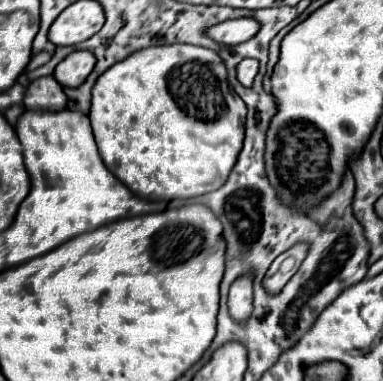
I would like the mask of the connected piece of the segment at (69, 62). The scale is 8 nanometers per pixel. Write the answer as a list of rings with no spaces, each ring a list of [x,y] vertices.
[[[73,52],[69,54],[63,62],[57,64],[55,68],[55,80],[61,86],[69,86],[69,88],[77,88],[85,82],[85,78],[91,74],[93,66],[95,66],[95,56],[91,52]]]

